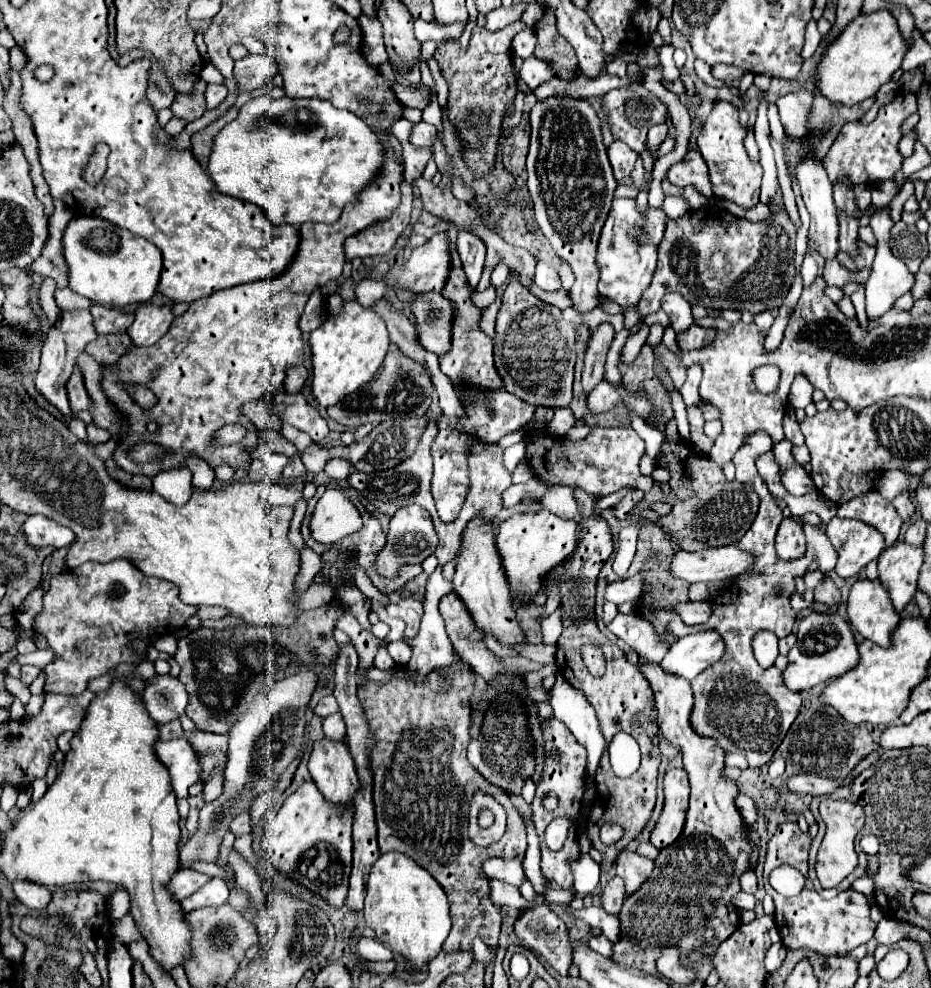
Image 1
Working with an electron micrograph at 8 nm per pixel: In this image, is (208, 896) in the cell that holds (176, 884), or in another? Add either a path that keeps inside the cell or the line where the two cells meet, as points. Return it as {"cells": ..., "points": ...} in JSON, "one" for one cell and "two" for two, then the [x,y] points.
{"cells":"two","points":[[181,902],[183,899],[190,897],[193,893],[195,893],[195,891],[202,889],[203,885],[206,885],[210,881],[210,878]]}

